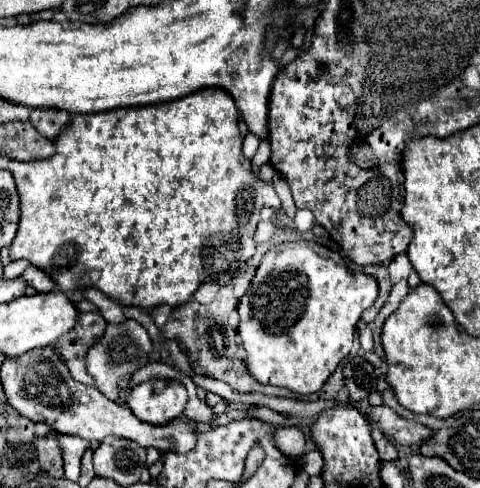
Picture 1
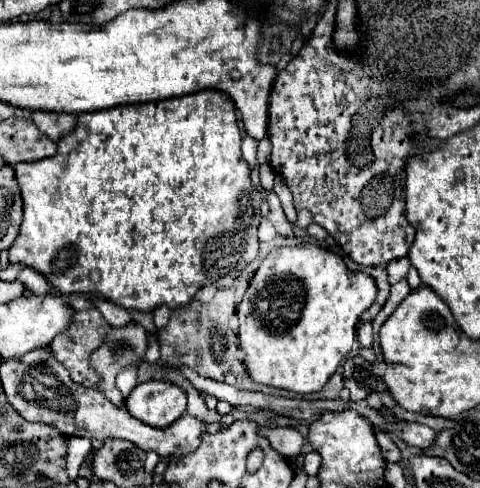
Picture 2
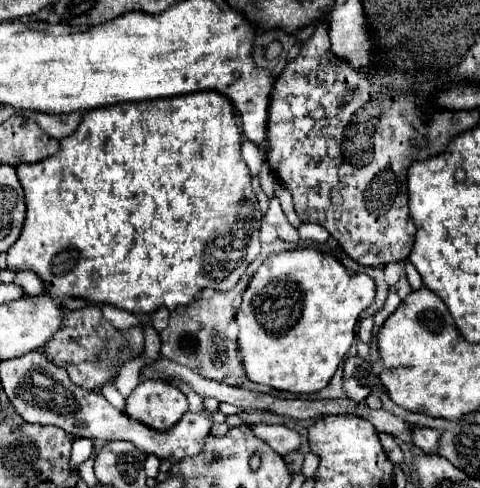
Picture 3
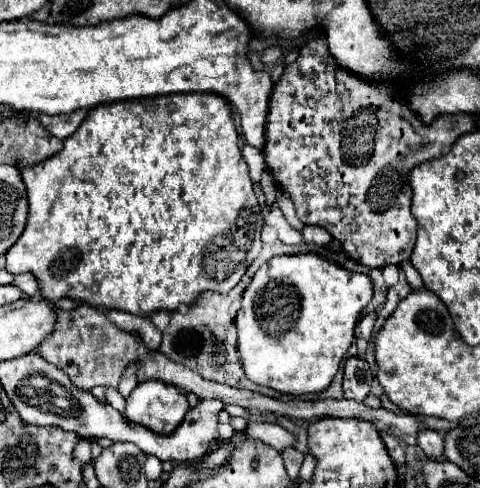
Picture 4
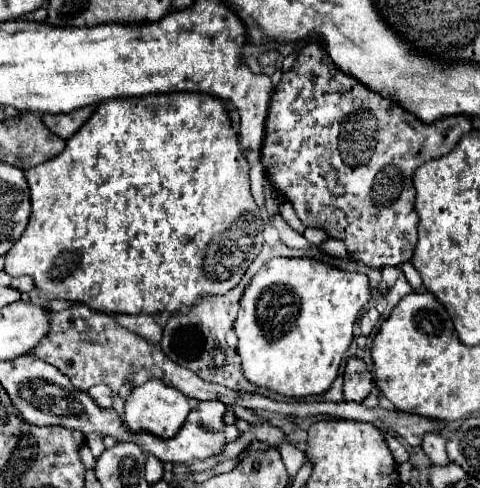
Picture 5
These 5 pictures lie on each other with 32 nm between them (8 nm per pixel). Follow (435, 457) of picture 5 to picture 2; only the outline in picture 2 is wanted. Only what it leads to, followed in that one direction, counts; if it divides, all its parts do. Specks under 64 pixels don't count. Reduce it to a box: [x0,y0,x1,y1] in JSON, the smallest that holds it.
[404,422,438,450]

